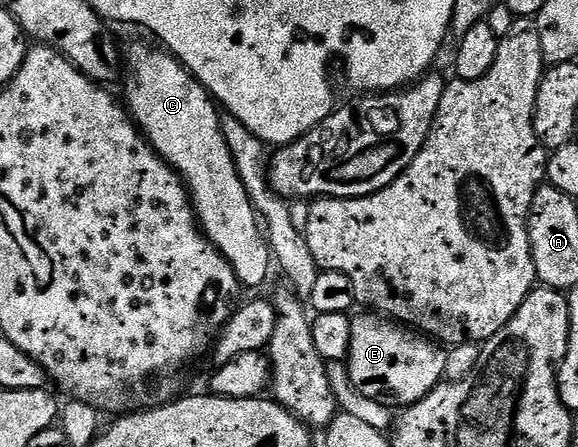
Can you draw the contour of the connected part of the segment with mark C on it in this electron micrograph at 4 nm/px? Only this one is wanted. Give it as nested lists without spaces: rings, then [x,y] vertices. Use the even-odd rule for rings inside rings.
[[[136,45],[126,53],[126,77],[132,82],[125,87],[128,96],[126,108],[133,121],[136,122],[144,138],[152,145],[152,150],[172,166],[184,181],[184,187],[192,198],[192,208],[196,211],[196,219],[200,222],[205,237],[218,252],[228,260],[236,273],[237,279],[245,290],[256,289],[268,277],[268,268],[273,268],[274,258],[269,250],[261,222],[256,209],[246,195],[246,187],[242,187],[242,179],[238,179],[238,171],[234,167],[234,159],[230,155],[230,147],[226,147],[226,139],[220,126],[221,110],[211,93],[163,48],[151,49],[148,45]]]

